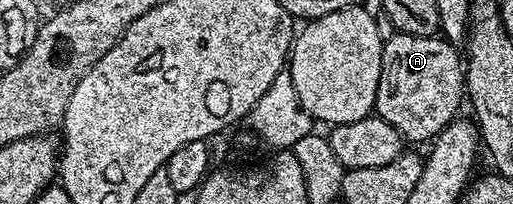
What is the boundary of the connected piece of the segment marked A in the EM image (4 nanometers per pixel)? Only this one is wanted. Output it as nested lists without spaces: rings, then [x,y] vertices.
[[[394,31],[392,38],[383,43],[381,55],[381,73],[379,74],[379,90],[377,91],[376,115],[383,122],[395,126],[402,141],[425,140],[432,142],[452,120],[458,119],[461,100],[466,99],[465,65],[456,47],[440,35],[416,36],[406,32]]]

